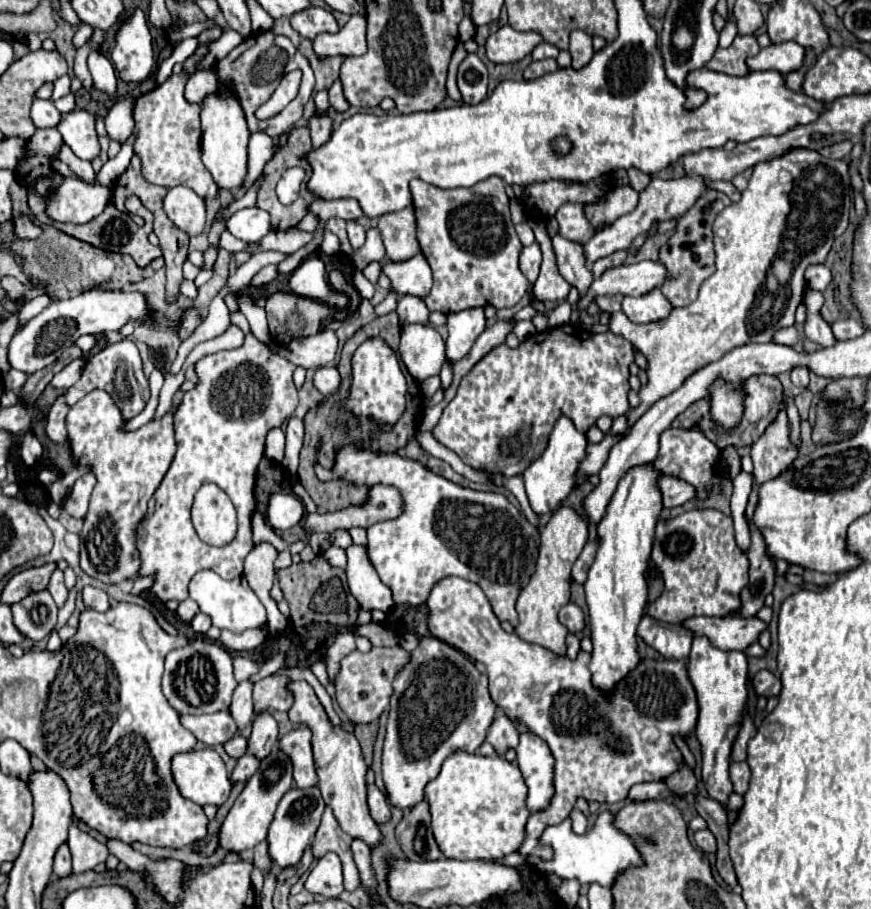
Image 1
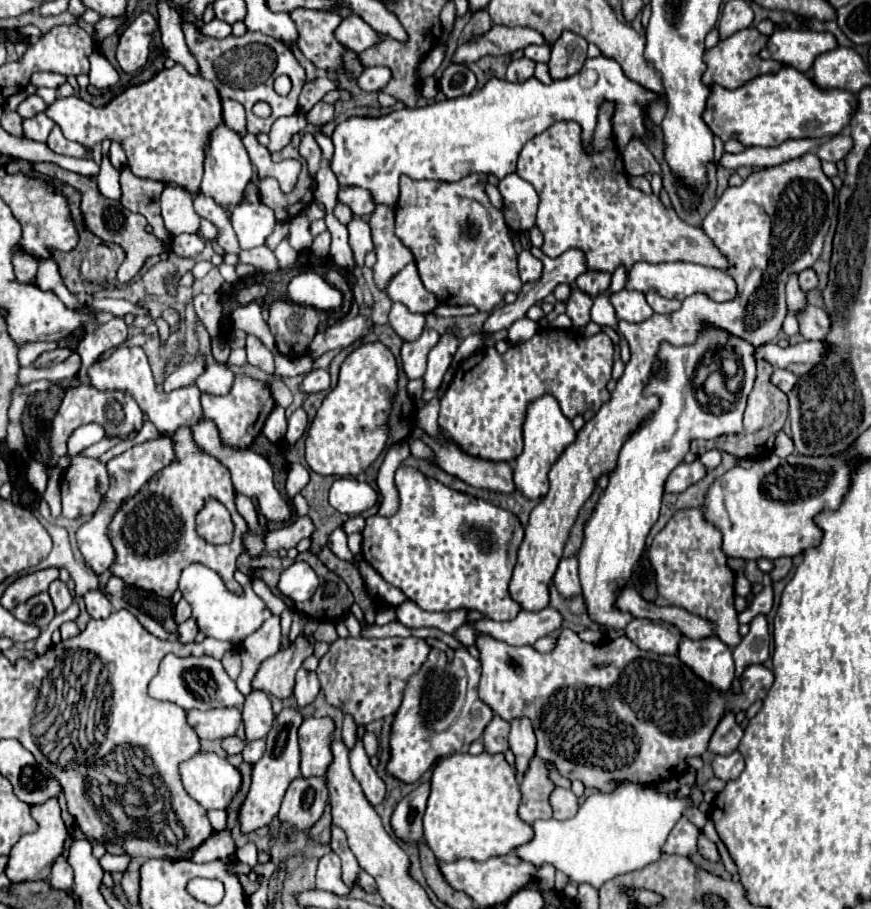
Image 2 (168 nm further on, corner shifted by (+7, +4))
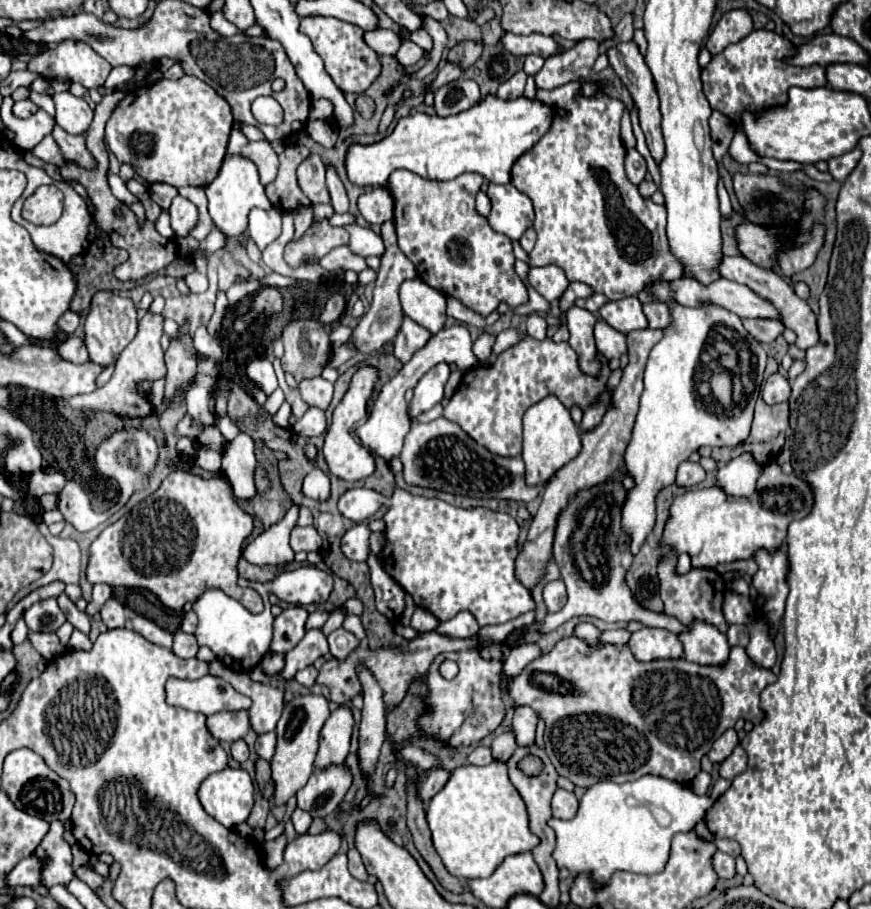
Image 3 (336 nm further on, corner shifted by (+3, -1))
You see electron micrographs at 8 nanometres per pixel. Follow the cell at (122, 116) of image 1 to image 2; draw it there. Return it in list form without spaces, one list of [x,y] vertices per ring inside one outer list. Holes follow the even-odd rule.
[[[112,142],[112,148],[110,148],[110,162],[116,170],[124,168],[126,166],[126,154],[122,150],[122,146],[118,142]]]

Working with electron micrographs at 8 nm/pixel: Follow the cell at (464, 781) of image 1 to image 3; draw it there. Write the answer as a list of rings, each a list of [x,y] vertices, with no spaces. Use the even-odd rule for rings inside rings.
[[[492,761],[490,765],[464,765],[450,773],[448,783],[440,793],[434,795],[434,803],[428,803],[428,825],[434,833],[434,847],[446,865],[446,869],[458,879],[488,877],[508,855],[518,855],[532,851],[540,839],[528,829],[528,813],[524,809],[522,797],[508,779],[506,763]]]

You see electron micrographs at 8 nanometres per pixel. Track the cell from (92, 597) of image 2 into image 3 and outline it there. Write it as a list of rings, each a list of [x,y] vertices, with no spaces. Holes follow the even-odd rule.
[[[108,599],[104,603],[104,607],[100,609],[100,615],[102,615],[102,621],[108,629],[114,629],[114,627],[124,627],[126,621],[128,621],[128,609],[118,603],[116,599]]]

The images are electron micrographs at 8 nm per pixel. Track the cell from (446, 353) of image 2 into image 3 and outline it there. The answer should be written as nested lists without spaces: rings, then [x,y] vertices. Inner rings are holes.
[[[440,363],[436,367],[432,367],[428,373],[424,373],[424,377],[414,387],[414,397],[412,397],[410,407],[408,407],[410,417],[414,417],[422,411],[428,411],[430,407],[434,407],[436,403],[442,401],[448,375],[450,375],[448,363]]]

